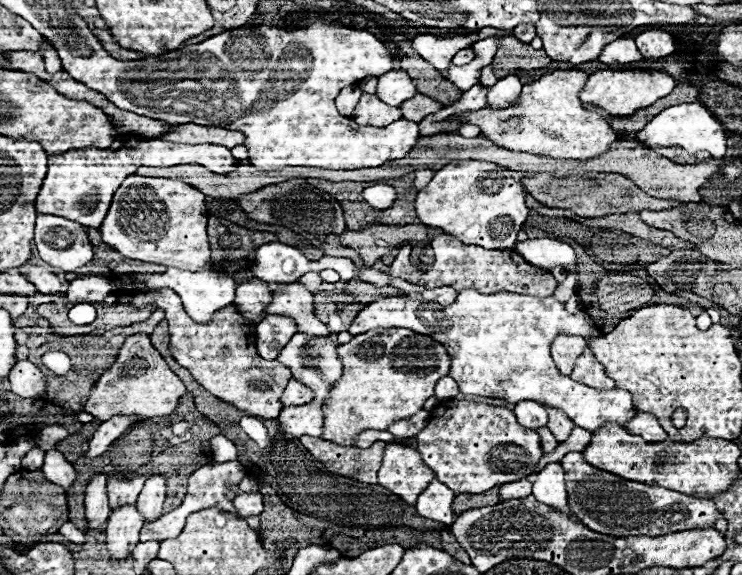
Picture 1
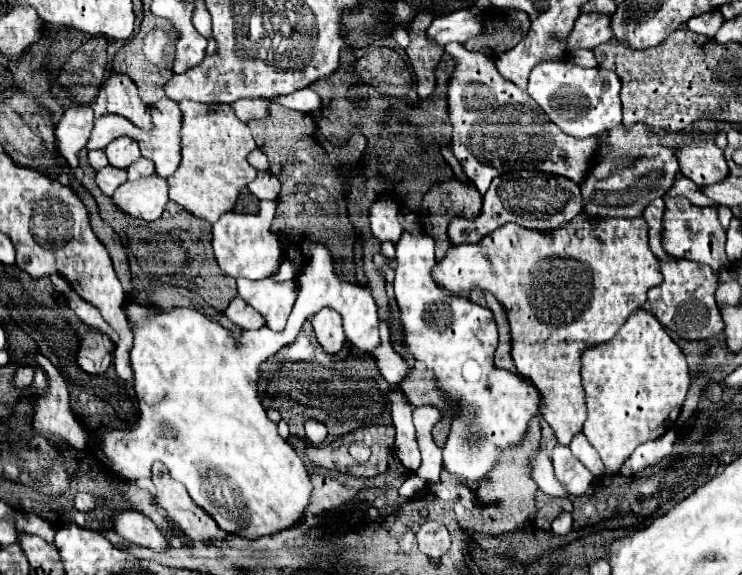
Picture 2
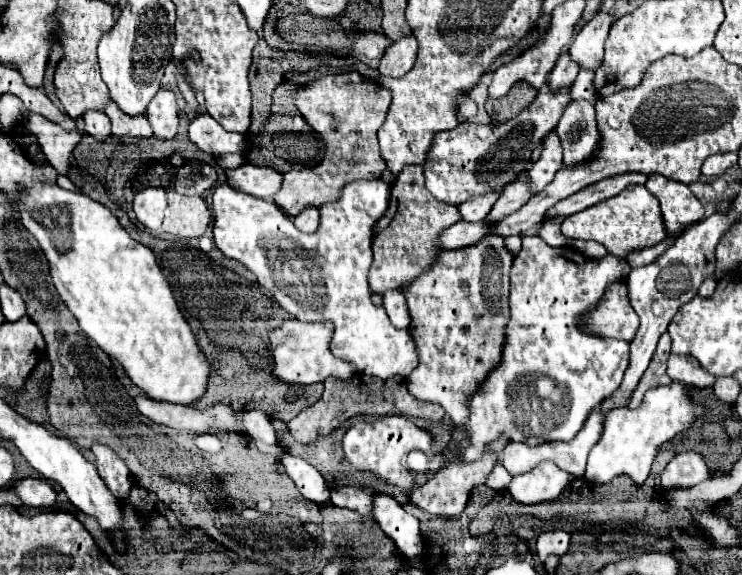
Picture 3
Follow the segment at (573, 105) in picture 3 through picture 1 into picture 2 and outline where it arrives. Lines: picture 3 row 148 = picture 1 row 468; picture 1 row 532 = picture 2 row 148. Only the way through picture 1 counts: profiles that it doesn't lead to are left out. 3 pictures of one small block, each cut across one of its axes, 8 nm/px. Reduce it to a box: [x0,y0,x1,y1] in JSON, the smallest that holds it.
[580,126,678,218]

